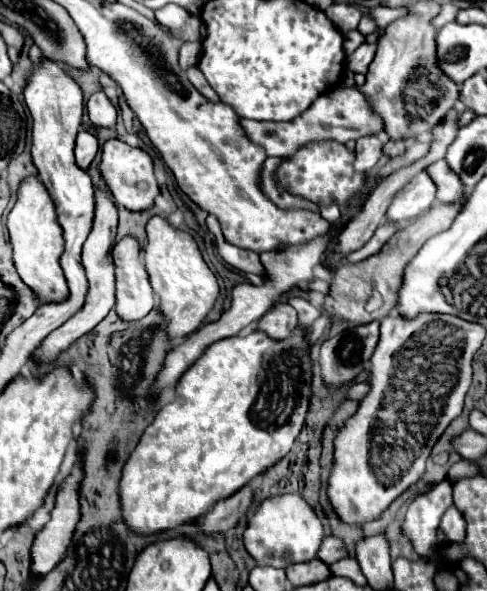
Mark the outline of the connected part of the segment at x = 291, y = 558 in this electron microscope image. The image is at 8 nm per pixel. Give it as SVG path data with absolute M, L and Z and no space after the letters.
M282 494L266 498L256 514L248 520L248 528L244 532L244 546L252 558L262 566L288 568L290 564L314 560L318 548L324 540L324 526L316 516L314 508L300 494Z

